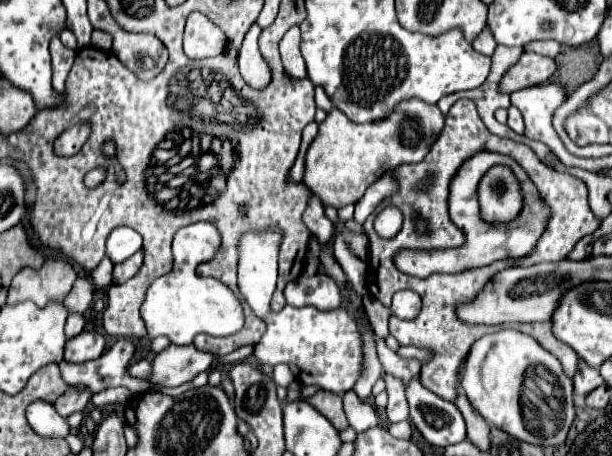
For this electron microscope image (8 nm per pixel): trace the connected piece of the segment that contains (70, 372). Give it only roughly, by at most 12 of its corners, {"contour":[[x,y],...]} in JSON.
{"contour":[[119,339],[99,359],[61,361],[67,385],[127,387],[145,393],[151,383],[127,375],[135,343]]}

